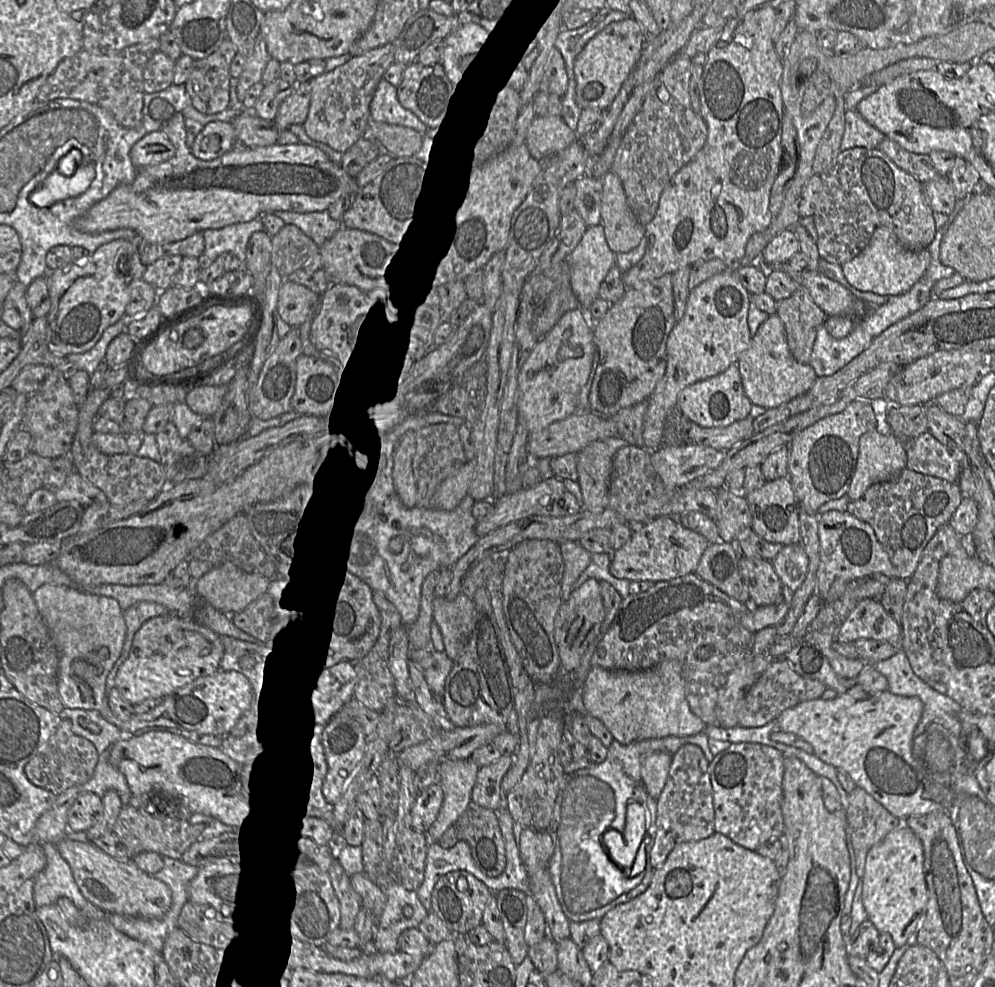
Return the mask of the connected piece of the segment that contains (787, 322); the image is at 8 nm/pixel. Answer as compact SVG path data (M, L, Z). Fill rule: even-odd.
M803 287L776 302L776 314L783 322L790 353L796 361L808 364L818 329L827 315Z

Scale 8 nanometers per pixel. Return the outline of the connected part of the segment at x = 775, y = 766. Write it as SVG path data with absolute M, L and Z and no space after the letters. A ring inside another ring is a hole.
M732 743L710 762L709 774L713 788L716 833L729 837L751 851L784 834L784 756L778 749L758 743Z

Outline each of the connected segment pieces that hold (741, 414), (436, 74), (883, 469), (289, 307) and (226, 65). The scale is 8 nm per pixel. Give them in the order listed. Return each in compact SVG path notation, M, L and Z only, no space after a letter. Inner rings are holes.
M738 361L716 376L687 386L677 399L677 408L683 416L703 428L727 427L743 420L749 416L752 405L743 391Z
M415 61L405 68L402 81L397 87L398 100L428 127L435 127L452 113L454 84L442 62L423 65Z
M869 431L860 437L856 469L847 491L850 501L858 500L875 483L893 480L907 466L904 441L893 433Z
M285 280L278 294L279 317L292 328L297 328L316 313L320 295L307 287Z
M225 38L209 56L195 60L185 82L192 106L203 114L215 114L230 107L230 65L237 47Z

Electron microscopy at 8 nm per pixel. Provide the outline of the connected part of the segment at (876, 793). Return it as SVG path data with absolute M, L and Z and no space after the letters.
M888 690L865 699L856 699L847 693L833 699L817 698L803 701L782 711L776 718L777 729L802 738L813 747L813 753L837 770L846 771L856 786L864 789L891 814L899 819L921 816L933 811L948 811L953 802L953 789L928 779L925 767L913 756L914 730L923 712L923 703L918 697L904 697Z

